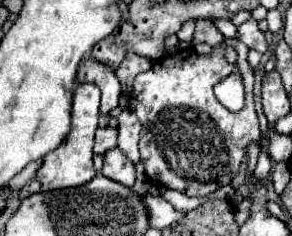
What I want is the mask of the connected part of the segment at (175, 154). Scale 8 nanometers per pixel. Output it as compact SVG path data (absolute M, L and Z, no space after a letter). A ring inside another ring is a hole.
M224 39L208 55L198 55L194 49L180 49L174 55L158 59L152 69L136 75L128 107L142 123L140 159L152 183L176 189L188 197L206 197L230 185L236 177L248 145L260 141L260 123L252 97L254 71L246 55L248 47L244 43ZM226 47L236 49L236 63L226 61ZM236 71L242 75L246 89L246 107L240 113L228 111L214 97L214 85Z

